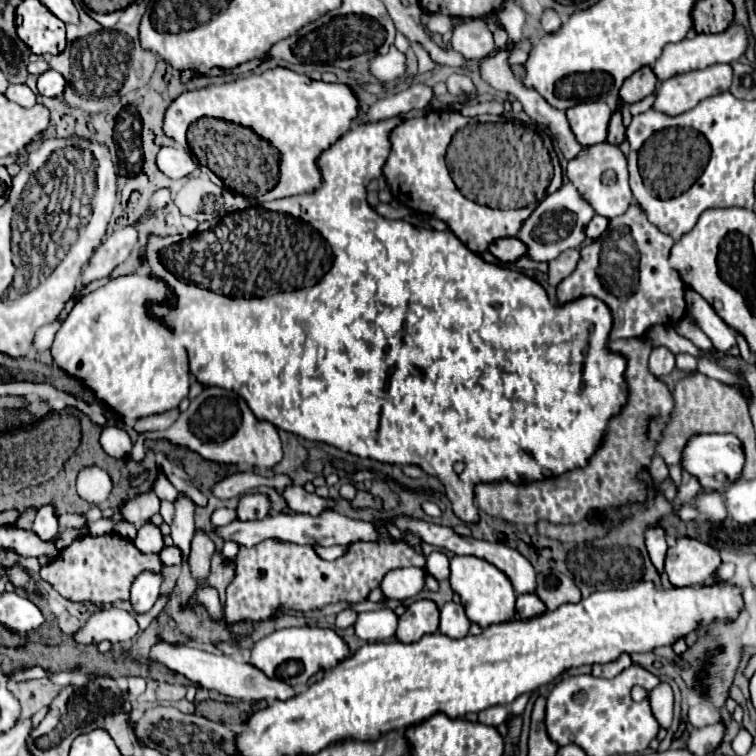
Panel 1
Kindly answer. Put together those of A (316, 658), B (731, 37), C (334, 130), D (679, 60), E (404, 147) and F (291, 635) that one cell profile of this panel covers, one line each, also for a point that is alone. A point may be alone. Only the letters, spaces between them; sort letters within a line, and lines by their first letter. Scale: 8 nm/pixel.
A F
B D
C
E

